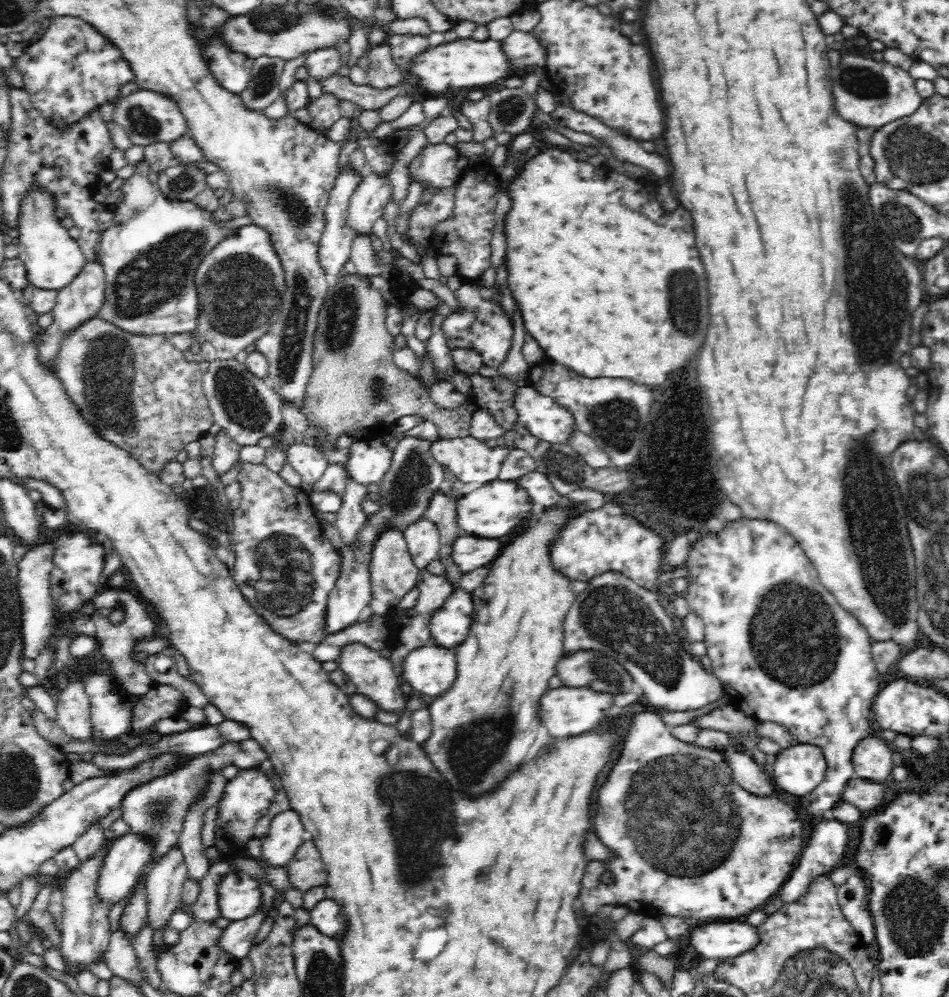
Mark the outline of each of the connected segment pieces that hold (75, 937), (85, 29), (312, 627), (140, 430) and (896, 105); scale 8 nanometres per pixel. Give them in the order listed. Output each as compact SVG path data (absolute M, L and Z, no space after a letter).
M106 840L86 860L80 861L77 867L68 874L63 887L62 907L64 907L64 912L62 912L62 918L58 924L60 924L62 938L60 950L66 963L66 973L69 976L75 977L78 972L84 971L89 963L98 961L97 959L107 951L111 939L110 930L112 928L110 928L108 914L114 904L105 900L98 890L101 870L104 868L105 858L109 854L112 843L113 841Z
M71 16L51 17L50 25L42 37L35 43L26 44L23 54L15 58L15 66L22 75L24 89L29 93L34 108L56 127L70 125L92 109L98 110L106 102L114 103L119 98L121 89L127 83L135 82L131 68L122 59L118 47L107 42L106 38L84 20Z
M239 462L242 465L237 481L242 494L238 508L233 510L231 542L236 553L233 580L255 612L267 621L274 633L296 644L309 648L322 642L324 612L330 592L341 578L340 552L324 536L321 522L314 515L309 495L300 486L286 484L278 472L270 470L263 462Z
M97 315L68 330L62 336L58 349L53 365L69 397L80 408L81 415L106 440L126 449L136 460L141 461L146 470L156 475L161 473L166 463L176 460L179 451L188 442L205 436L212 424L215 426L214 415L203 391L199 359L188 362L166 335L133 335Z
M842 50L840 64L831 68L831 88L834 109L847 123L855 126L880 128L904 116L910 116L922 102L915 88L915 80L904 69L894 67L886 61L877 62L864 58L859 52L846 53Z

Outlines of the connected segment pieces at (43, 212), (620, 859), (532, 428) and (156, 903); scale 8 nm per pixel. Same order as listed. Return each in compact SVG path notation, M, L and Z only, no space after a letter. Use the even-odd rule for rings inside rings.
M34 191L22 204L19 235L15 240L18 259L26 269L26 282L31 287L46 291L57 291L69 285L80 270L86 258L77 240L68 234L68 229L54 217L50 195Z
M640 712L624 726L615 764L612 765L612 770L606 776L606 780L602 782L602 786L598 788L596 802L594 802L594 818L592 820L596 820L596 822L592 822L592 828L594 828L595 836L600 838L602 846L607 848L609 857L606 860L594 861L594 864L590 862L590 865L586 867L586 872L584 872L578 900L580 900L582 912L588 916L596 914L600 906L612 904L626 905L633 912L642 913L646 917L655 919L662 914L684 917L690 922L694 922L692 918L702 920L702 922L704 920L712 922L712 920L726 920L726 918L743 918L762 908L772 895L776 895L781 890L782 885L789 879L799 862L799 856L803 853L804 828L802 828L802 822L798 820L796 812L792 810L792 806L784 804L782 800L778 800L774 796L758 796L748 792L734 780L732 769L723 758L723 752L699 747L694 743L682 742L673 735L669 727L661 719L661 712L660 714ZM604 871L610 871L614 875L615 879L612 884L605 885L599 879Z
M527 384L518 387L514 408L518 424L536 438L551 443L569 444L573 432L578 430L575 415L555 399L540 394Z
M180 842L174 846L170 846L170 850L166 854L162 854L158 860L144 867L142 874L146 876L144 885L147 893L147 918L148 924L152 929L160 929L168 924L171 915L179 910L178 906L181 902L182 886L189 878L188 869L185 863L185 856L179 847Z

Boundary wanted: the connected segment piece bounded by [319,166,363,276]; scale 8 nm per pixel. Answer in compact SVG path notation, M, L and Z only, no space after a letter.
M346 166L346 168L342 169L341 173L337 175L334 188L329 192L325 210L327 226L323 230L319 248L321 267L324 268L325 273L330 274L330 276L339 275L342 266L344 266L344 262L349 260L352 240L354 240L358 234L362 234L362 232L357 232L357 230L348 226L349 200L351 199L352 192L354 192L354 188L356 188L360 180L362 180L362 175L363 174L356 171L352 171L350 167Z

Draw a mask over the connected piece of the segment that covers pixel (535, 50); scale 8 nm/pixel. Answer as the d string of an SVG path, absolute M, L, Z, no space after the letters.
M512 30L505 38L505 52L520 70L546 68L547 48L533 31Z

